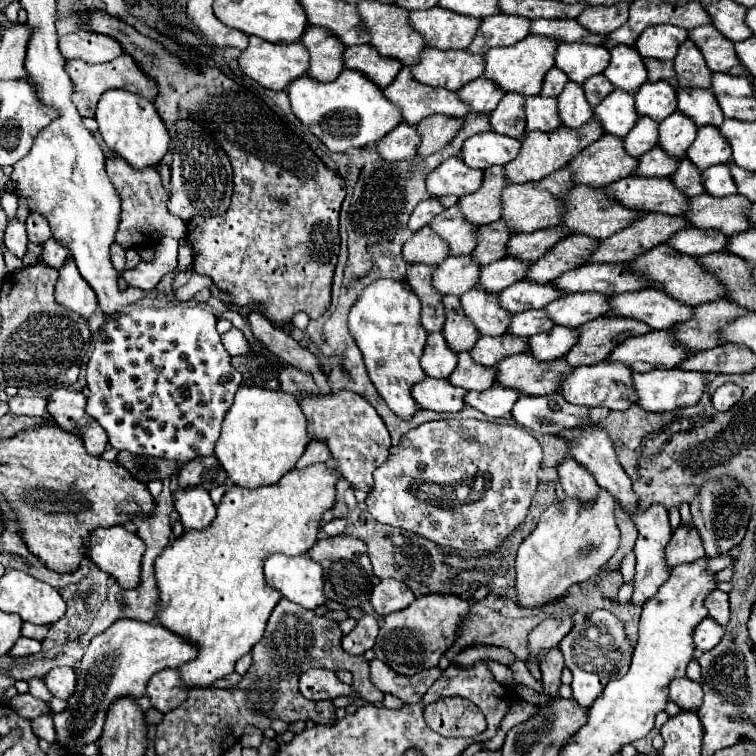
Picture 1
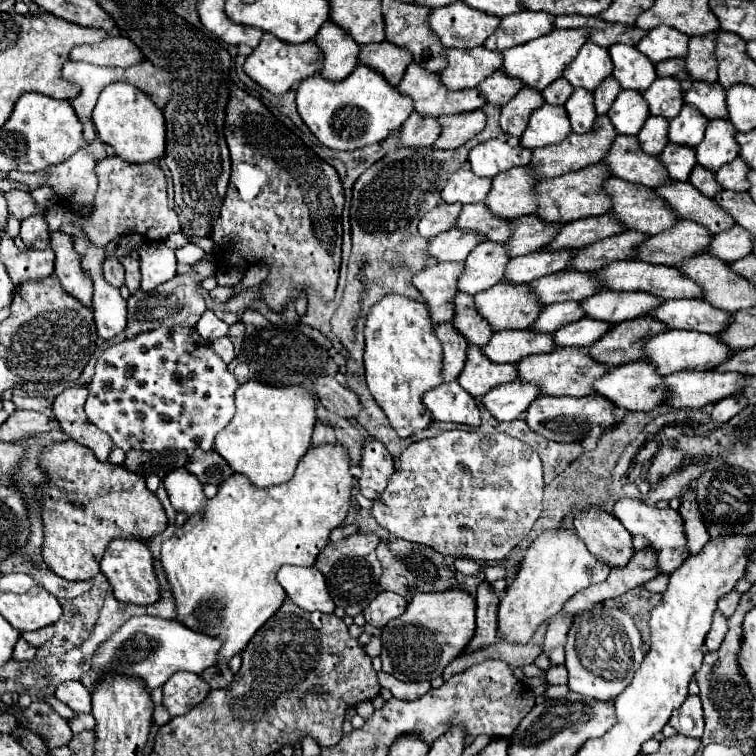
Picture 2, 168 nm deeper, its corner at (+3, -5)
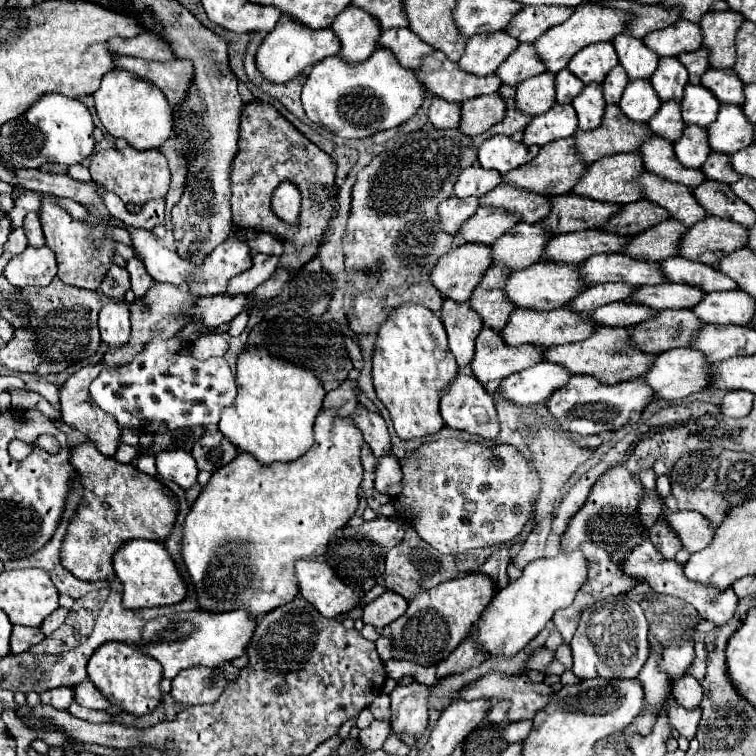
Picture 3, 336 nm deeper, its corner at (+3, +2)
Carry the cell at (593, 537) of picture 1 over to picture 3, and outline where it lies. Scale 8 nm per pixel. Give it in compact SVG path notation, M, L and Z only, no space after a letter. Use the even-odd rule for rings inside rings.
M559 550L553 558L537 558L523 568L523 576L507 584L487 610L481 614L475 624L475 634L479 634L479 642L487 646L489 654L495 656L513 656L523 650L553 618L553 614L561 608L567 608L579 586L587 580L587 558L581 550Z

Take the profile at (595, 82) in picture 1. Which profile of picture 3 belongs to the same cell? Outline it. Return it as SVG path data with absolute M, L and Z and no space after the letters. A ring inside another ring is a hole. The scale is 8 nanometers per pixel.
M615 66L615 68L607 74L605 82L601 84L601 86L603 86L605 102L607 102L607 104L617 104L619 98L621 98L621 94L623 94L623 90L625 90L625 86L627 86L627 82L629 82L629 78L627 78L625 70L623 70L621 66Z

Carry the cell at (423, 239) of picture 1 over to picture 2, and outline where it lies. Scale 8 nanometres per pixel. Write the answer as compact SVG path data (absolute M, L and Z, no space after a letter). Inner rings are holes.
M449 229L445 233L439 233L429 241L429 257L437 261L465 261L471 249L475 245L483 243L483 237L479 233L461 231L461 229Z

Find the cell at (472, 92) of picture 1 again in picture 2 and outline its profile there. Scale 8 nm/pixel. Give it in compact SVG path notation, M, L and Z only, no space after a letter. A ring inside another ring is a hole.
M499 69L489 75L477 89L485 95L487 103L505 105L519 93L519 89L523 89L523 85L519 85L519 81L511 81L511 77Z

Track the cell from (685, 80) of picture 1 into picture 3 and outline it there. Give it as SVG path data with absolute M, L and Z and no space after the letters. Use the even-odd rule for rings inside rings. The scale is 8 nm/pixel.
M733 10L711 12L701 18L703 48L709 50L709 66L717 70L731 68L735 62L735 32L743 18Z

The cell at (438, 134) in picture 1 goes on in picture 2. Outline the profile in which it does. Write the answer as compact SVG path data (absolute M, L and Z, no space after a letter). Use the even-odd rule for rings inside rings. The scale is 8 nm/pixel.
M477 109L471 113L443 115L443 117L439 117L439 123L441 123L443 131L433 147L457 149L457 147L465 145L471 137L475 137L477 133L483 131L483 125L487 123L487 115L481 109Z

